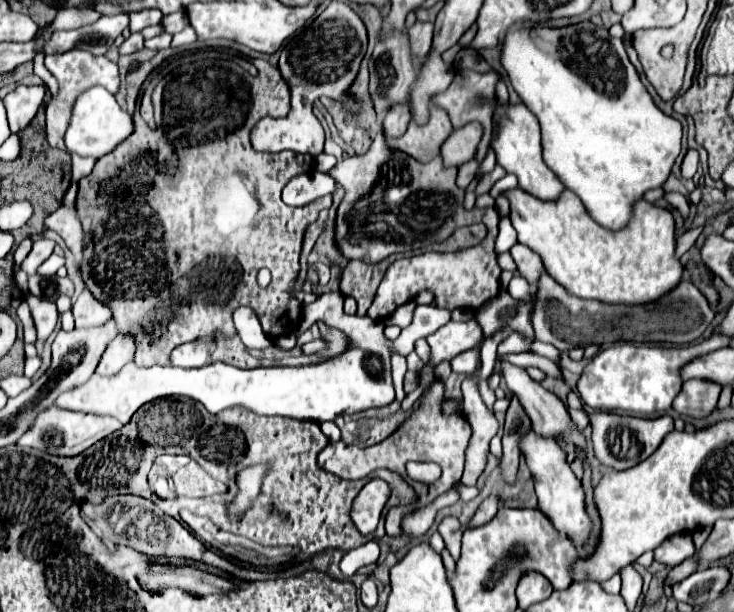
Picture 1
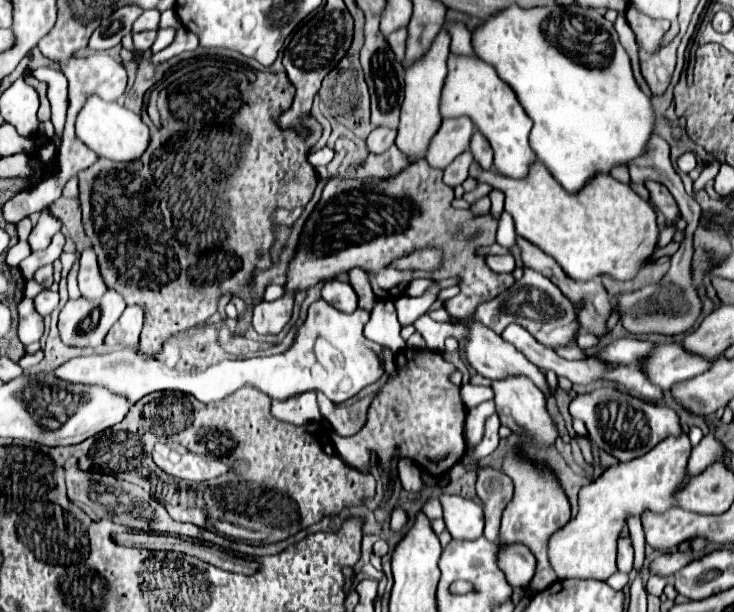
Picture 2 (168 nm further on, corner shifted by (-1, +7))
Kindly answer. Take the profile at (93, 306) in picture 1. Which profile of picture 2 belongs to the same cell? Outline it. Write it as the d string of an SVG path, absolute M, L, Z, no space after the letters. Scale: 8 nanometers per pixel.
M92 248L82 250L80 270L78 270L78 286L86 300L98 300L106 294L106 284L98 272L96 254Z

